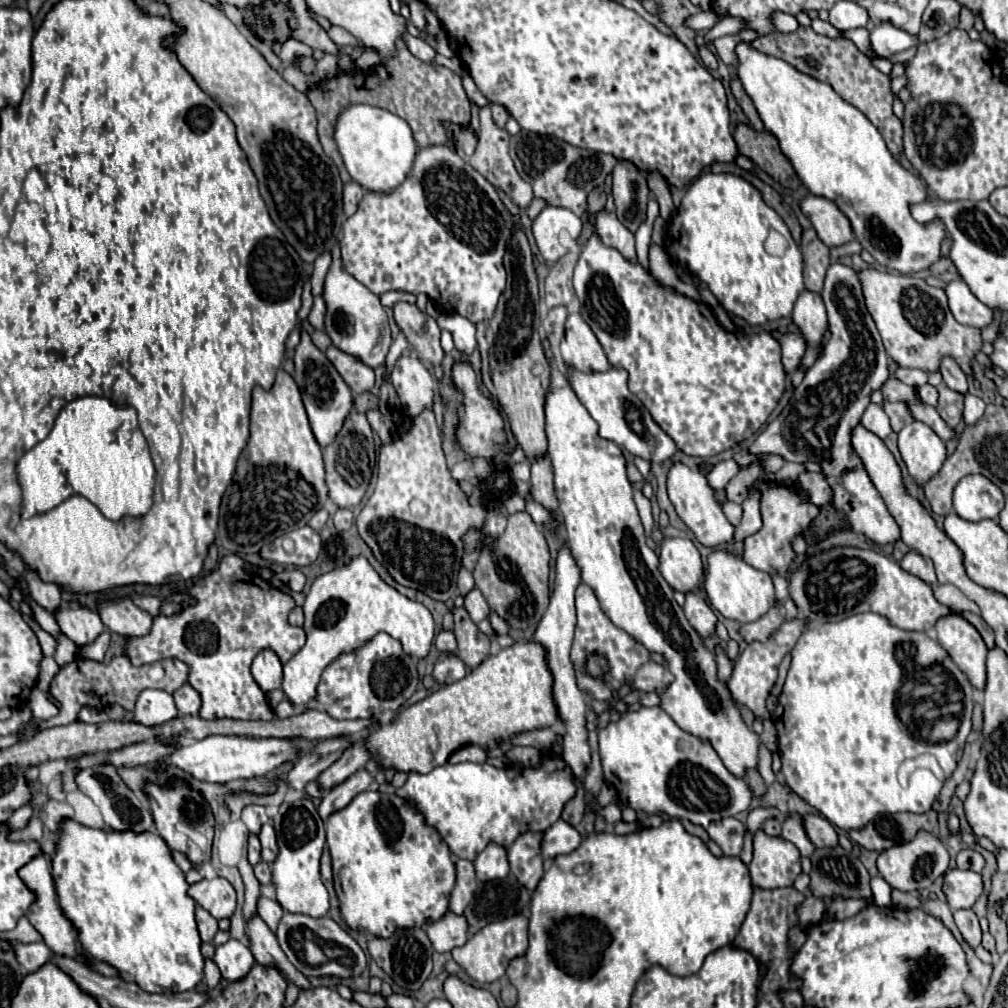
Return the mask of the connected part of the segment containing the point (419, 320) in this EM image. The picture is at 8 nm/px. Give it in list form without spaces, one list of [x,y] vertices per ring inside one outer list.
[[[397,302],[393,306],[393,318],[405,334],[409,346],[423,362],[427,362],[433,378],[439,382],[443,378],[443,350],[439,346],[441,330],[437,322],[407,302]]]

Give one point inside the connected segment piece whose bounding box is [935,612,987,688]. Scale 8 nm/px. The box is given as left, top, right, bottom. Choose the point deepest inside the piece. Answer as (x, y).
(961, 639)

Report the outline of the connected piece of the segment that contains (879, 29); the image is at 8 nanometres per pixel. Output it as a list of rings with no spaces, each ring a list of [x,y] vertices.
[[[881,22],[879,26],[875,26],[869,32],[869,42],[871,42],[871,48],[877,56],[889,58],[901,50],[909,50],[911,46],[915,46],[917,38],[909,36],[905,30],[895,28],[889,22]]]

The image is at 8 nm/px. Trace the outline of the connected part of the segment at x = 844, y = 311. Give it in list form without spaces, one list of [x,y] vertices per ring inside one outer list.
[[[831,264],[821,292],[827,314],[831,340],[817,362],[805,372],[803,382],[795,388],[783,412],[757,436],[751,446],[755,454],[779,454],[787,462],[817,462],[823,478],[833,490],[831,506],[851,526],[853,532],[865,534],[875,544],[889,544],[901,538],[899,524],[889,514],[881,494],[869,478],[863,460],[851,444],[851,436],[869,406],[869,398],[889,378],[887,352],[881,336],[869,316],[857,272],[843,264]]]

